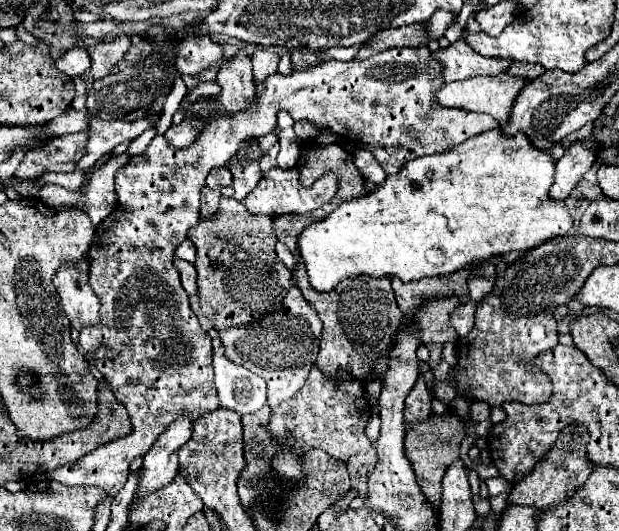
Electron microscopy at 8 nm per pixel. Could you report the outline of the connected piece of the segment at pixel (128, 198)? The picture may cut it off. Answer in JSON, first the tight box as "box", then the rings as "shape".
{"box":[51,47,499,495],"shape":[[[427,47],[415,49],[389,49],[377,53],[363,61],[327,61],[309,71],[295,71],[289,77],[279,73],[267,79],[265,93],[257,97],[257,103],[249,105],[247,111],[237,115],[213,115],[199,133],[197,141],[187,149],[175,151],[163,135],[157,135],[145,153],[131,157],[129,165],[119,169],[115,175],[117,207],[109,217],[105,217],[97,229],[93,243],[87,251],[89,277],[95,295],[101,301],[101,323],[93,327],[81,327],[79,331],[79,351],[89,359],[93,349],[109,347],[117,355],[111,361],[95,361],[93,365],[103,373],[105,381],[111,385],[117,401],[121,401],[131,417],[133,433],[121,439],[115,439],[107,445],[97,447],[89,455],[83,455],[73,465],[63,465],[51,473],[53,481],[59,481],[69,487],[79,485],[97,485],[103,487],[109,495],[117,495],[129,475],[129,465],[135,457],[145,455],[157,437],[165,431],[169,423],[181,411],[189,411],[193,417],[201,417],[219,407],[217,389],[213,383],[213,351],[211,337],[201,329],[195,313],[189,307],[189,295],[181,287],[179,273],[173,265],[173,255],[179,243],[187,239],[187,231],[199,221],[199,195],[205,187],[205,179],[213,167],[223,167],[231,155],[237,153],[241,141],[249,137],[261,137],[273,131],[273,117],[279,109],[291,113],[295,121],[309,121],[321,131],[331,131],[361,149],[371,151],[381,163],[387,175],[395,175],[401,167],[417,157],[445,153],[455,145],[475,137],[483,131],[497,129],[499,123],[491,115],[469,113],[461,109],[441,107],[435,99],[435,93],[445,85],[441,77],[441,65],[431,57]]]}

